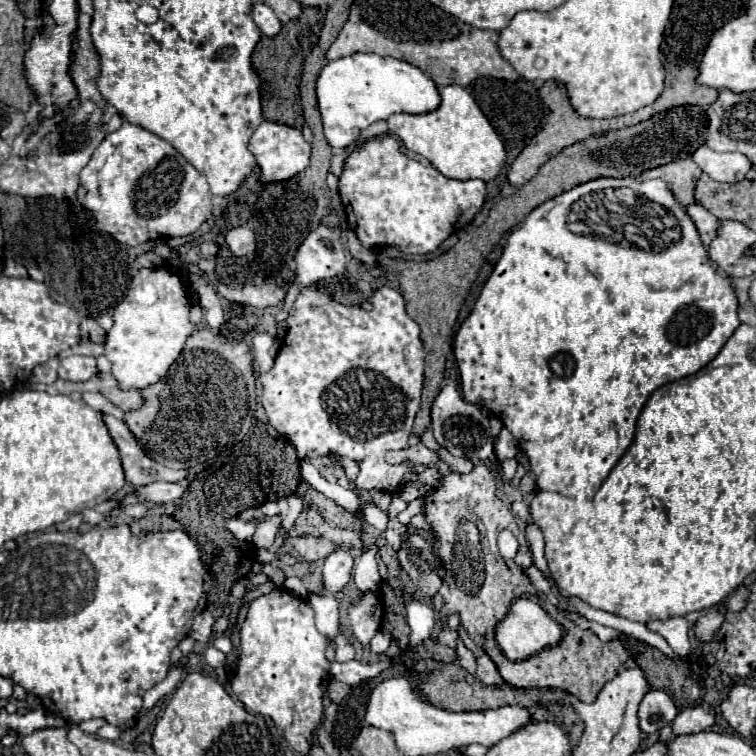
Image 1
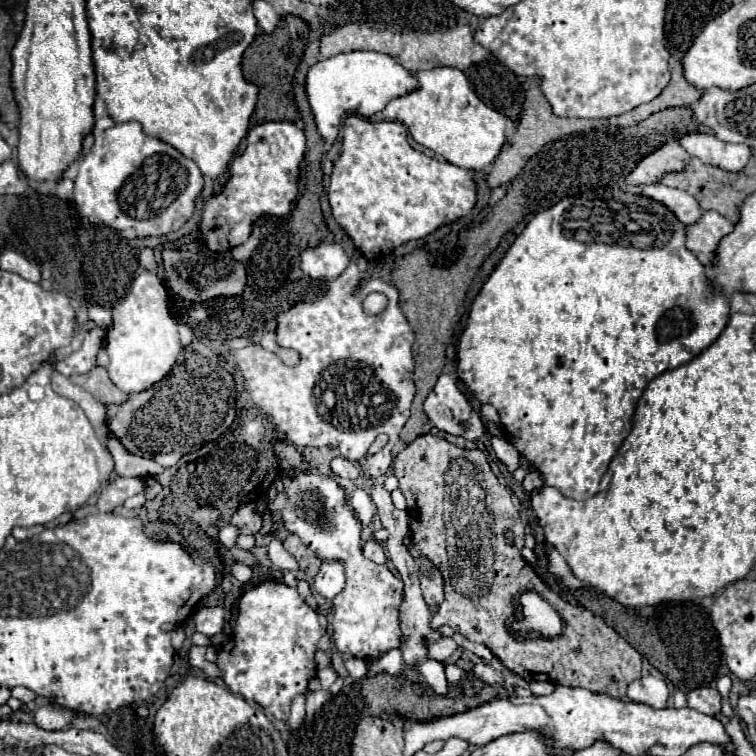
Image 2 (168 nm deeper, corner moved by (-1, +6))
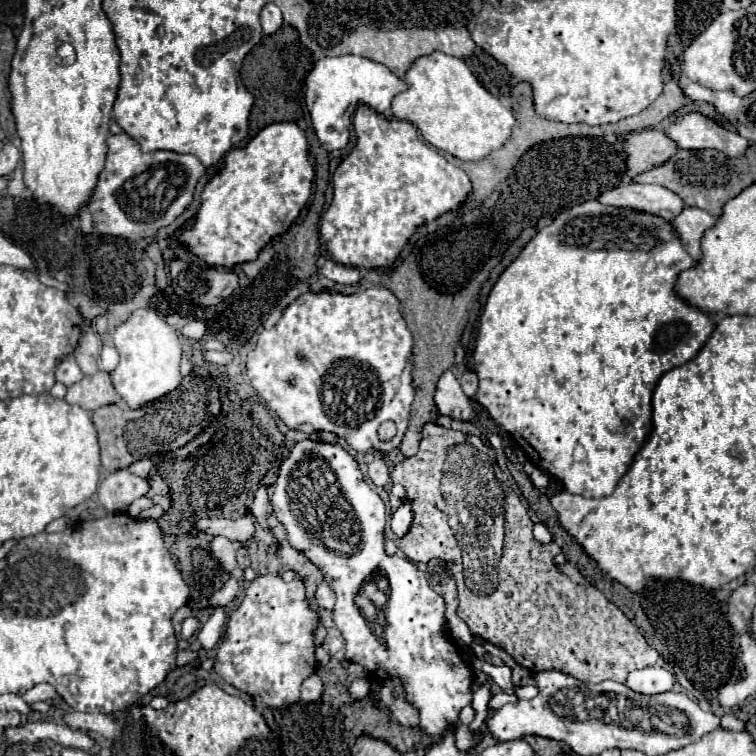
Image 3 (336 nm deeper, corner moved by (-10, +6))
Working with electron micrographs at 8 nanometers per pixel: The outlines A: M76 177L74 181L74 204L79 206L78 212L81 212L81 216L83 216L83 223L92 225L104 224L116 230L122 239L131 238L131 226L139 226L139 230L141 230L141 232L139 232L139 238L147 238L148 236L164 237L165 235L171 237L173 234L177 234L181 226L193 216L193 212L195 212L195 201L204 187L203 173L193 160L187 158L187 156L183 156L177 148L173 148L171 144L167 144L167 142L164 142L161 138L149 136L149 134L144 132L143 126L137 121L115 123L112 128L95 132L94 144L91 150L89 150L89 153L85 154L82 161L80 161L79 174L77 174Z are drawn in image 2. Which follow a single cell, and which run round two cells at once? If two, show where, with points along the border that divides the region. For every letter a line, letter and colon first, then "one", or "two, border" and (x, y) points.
A: one

